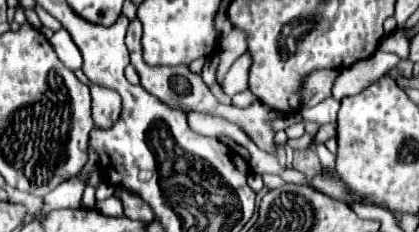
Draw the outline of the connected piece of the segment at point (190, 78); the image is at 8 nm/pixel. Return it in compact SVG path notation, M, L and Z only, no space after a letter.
M137 17L131 19L131 23L129 23L125 43L127 43L127 49L131 53L131 63L133 63L133 67L137 69L137 73L141 77L141 85L145 87L145 91L155 95L159 101L167 103L169 107L177 107L177 109L181 109L185 113L205 111L205 113L217 115L217 111L221 111L223 105L213 97L213 93L209 91L209 87L205 85L201 75L193 73L189 69L189 65L175 65L175 67L169 67L169 65L161 67L161 65L157 65L157 67L151 67L151 65L147 65L143 61L143 57L141 57L141 21Z

